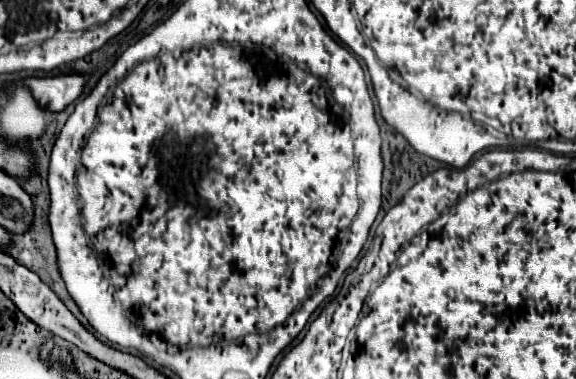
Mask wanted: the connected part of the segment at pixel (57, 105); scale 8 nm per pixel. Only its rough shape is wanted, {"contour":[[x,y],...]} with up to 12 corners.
{"contour":[[77,74],[25,80],[41,108],[61,112],[79,98]]}

